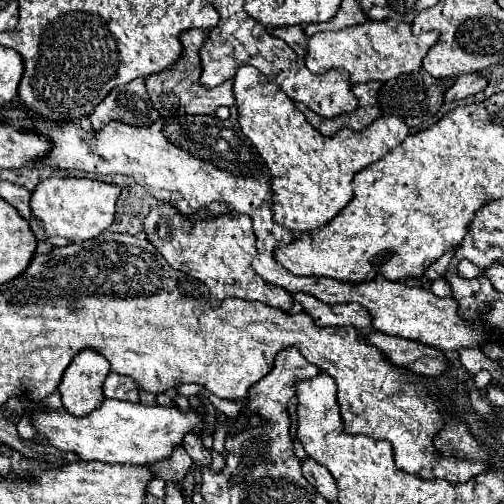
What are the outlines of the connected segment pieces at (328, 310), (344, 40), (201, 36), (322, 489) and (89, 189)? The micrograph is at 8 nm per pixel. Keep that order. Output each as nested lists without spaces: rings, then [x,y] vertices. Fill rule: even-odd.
[[[296,292],[292,294],[294,302],[298,302],[304,312],[308,312],[318,326],[356,326],[358,330],[364,330],[370,326],[370,314],[362,310],[358,304],[324,304],[318,298]]]
[[[366,20],[364,24],[356,24],[338,32],[320,32],[308,40],[306,66],[312,74],[324,74],[330,68],[344,68],[350,72],[350,82],[360,84],[368,80],[386,82],[400,74],[416,72],[422,66],[422,58],[438,40],[438,32],[422,32],[418,36],[412,34],[410,24],[398,20]]]
[[[188,30],[180,36],[182,44],[182,54],[174,62],[174,66],[152,74],[146,78],[146,88],[150,94],[150,100],[154,108],[160,112],[160,116],[176,114],[214,114],[218,106],[234,106],[234,94],[232,94],[232,84],[220,84],[218,88],[204,88],[200,84],[200,58],[198,52],[202,48],[202,42],[208,38],[204,30]]]
[[[308,458],[302,462],[302,474],[306,476],[306,480],[328,500],[328,502],[334,502],[336,496],[338,496],[338,486],[336,486],[336,480],[334,476],[322,466],[318,464],[316,460]]]
[[[50,176],[42,180],[32,194],[32,214],[44,224],[48,236],[64,236],[74,242],[84,242],[102,234],[112,222],[116,212],[116,200],[120,196],[118,186],[90,180],[90,178],[58,178]]]

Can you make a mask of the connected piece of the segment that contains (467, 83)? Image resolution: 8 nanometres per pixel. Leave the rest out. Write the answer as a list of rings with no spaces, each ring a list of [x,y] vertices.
[[[460,74],[444,94],[444,100],[452,102],[452,100],[462,100],[466,96],[478,94],[486,84],[488,84],[488,78],[482,74]]]

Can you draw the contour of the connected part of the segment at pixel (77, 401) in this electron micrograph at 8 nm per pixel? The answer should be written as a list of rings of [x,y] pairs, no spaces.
[[[92,348],[80,350],[66,368],[66,374],[58,386],[64,410],[78,418],[96,410],[104,400],[102,384],[108,374],[110,364],[102,354]]]

